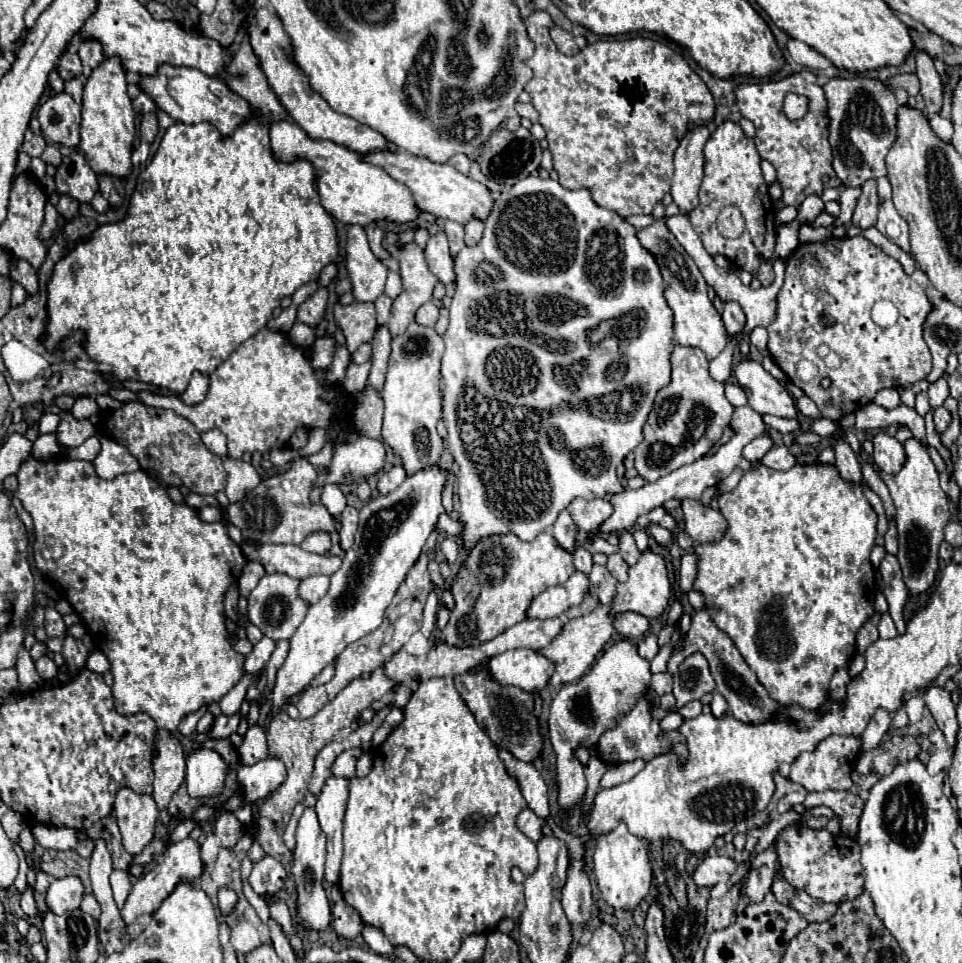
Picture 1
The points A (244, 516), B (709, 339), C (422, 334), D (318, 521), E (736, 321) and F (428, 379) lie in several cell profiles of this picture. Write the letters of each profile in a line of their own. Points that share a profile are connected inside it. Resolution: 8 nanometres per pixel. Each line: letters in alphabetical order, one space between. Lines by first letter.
A D
B
C F
E

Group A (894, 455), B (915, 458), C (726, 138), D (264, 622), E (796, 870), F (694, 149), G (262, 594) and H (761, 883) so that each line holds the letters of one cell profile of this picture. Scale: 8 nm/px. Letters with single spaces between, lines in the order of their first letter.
A
B
C
D G
E
F
H

